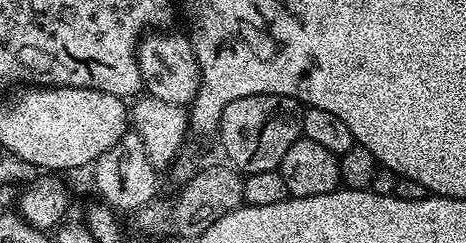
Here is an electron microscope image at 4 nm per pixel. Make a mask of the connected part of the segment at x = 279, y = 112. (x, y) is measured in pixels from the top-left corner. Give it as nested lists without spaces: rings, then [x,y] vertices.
[[[271,93],[232,99],[222,108],[216,126],[216,137],[218,133],[218,141],[226,152],[225,160],[243,174],[278,169],[284,155],[288,155],[288,147],[302,136],[303,108],[302,102],[294,97]]]

